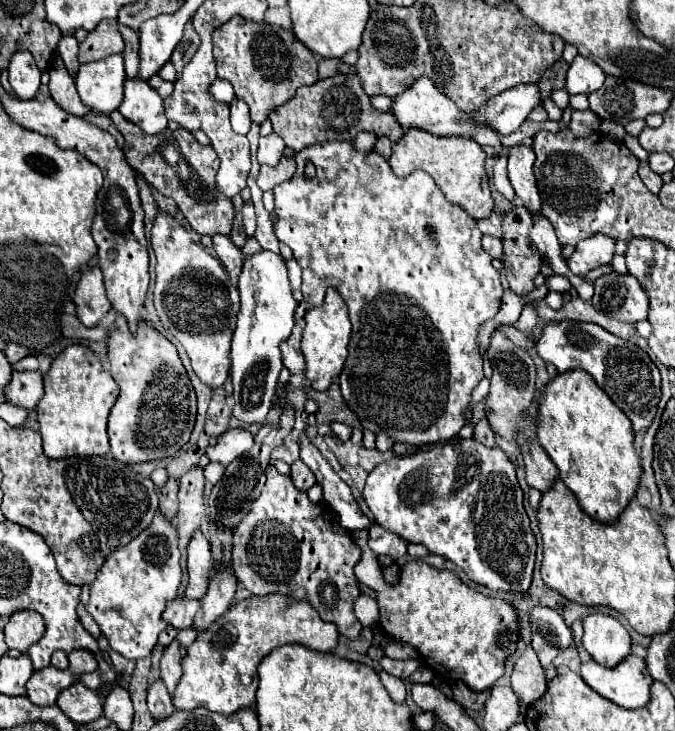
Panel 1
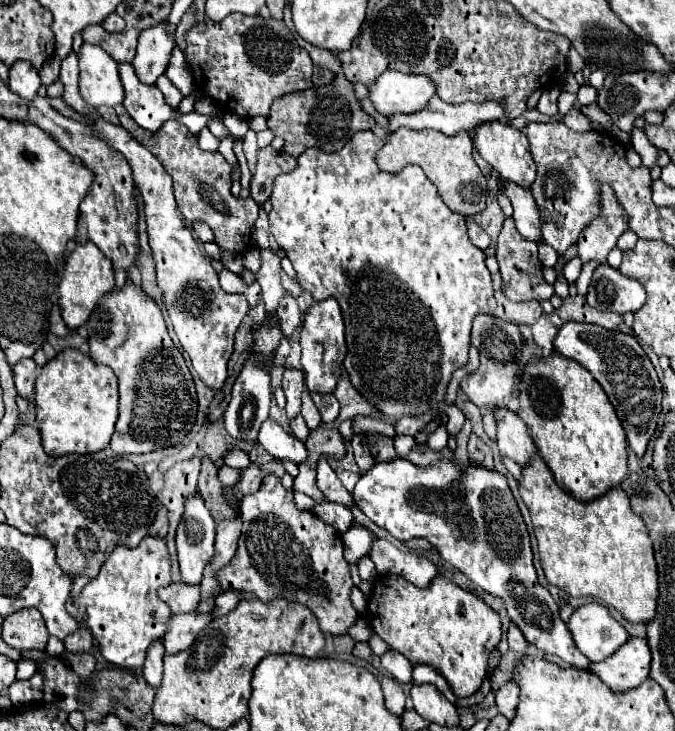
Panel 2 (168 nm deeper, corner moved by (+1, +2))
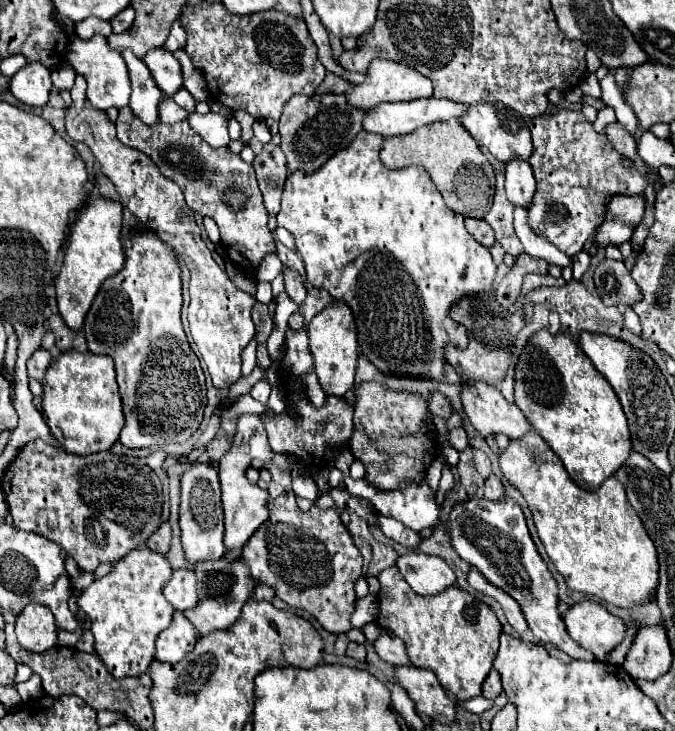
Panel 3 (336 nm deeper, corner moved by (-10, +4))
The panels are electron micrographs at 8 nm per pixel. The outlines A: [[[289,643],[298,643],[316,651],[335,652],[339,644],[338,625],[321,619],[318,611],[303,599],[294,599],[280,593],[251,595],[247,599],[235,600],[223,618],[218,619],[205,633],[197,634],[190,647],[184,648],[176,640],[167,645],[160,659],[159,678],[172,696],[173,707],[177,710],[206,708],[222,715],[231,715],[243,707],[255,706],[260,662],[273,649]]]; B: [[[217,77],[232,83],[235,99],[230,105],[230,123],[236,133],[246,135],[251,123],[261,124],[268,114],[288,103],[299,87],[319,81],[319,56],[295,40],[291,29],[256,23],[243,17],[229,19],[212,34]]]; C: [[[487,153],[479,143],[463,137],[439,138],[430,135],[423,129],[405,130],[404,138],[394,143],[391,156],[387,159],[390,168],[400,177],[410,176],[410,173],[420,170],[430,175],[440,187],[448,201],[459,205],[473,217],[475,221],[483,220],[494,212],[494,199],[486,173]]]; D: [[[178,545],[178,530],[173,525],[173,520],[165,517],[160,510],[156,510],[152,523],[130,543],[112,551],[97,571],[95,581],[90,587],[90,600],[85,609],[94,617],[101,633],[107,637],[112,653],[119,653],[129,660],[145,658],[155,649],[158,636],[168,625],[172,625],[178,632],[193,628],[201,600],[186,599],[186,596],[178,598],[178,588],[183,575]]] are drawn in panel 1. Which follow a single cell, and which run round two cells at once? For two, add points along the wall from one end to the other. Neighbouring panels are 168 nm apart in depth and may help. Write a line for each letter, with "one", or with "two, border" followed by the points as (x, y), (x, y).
A: two, border (187, 648), (181, 662), (183, 672), (173, 693), (170, 695)
B: two, border (235, 98), (241, 98), (245, 102), (249, 118), (253, 122)
C: one
D: two, border (177, 598), (174, 598), (165, 607), (161, 615), (169, 624)

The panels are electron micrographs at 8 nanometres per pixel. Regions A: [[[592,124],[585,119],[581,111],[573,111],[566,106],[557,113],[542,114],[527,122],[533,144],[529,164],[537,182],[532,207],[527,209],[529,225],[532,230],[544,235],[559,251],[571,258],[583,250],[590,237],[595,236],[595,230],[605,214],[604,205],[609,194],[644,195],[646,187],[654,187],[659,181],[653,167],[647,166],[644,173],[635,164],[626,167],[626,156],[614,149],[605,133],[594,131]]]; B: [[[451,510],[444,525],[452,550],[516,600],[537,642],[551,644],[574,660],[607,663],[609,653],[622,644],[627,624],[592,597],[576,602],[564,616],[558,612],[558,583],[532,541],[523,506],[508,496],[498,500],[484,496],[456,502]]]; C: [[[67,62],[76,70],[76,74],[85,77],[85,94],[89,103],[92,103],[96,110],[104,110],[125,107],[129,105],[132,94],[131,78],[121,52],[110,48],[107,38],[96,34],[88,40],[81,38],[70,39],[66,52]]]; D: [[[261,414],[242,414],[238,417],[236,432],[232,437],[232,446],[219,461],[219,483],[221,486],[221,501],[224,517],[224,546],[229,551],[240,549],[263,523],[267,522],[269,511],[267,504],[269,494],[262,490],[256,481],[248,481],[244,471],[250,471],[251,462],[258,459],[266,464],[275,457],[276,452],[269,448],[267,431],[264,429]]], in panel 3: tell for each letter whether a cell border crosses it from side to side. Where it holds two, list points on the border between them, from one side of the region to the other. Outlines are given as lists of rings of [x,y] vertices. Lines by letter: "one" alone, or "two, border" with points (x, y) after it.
A: one
B: two, border (563, 616), (563, 622), (568, 634), (578, 644), (588, 650), (595, 659)
C: one
D: one

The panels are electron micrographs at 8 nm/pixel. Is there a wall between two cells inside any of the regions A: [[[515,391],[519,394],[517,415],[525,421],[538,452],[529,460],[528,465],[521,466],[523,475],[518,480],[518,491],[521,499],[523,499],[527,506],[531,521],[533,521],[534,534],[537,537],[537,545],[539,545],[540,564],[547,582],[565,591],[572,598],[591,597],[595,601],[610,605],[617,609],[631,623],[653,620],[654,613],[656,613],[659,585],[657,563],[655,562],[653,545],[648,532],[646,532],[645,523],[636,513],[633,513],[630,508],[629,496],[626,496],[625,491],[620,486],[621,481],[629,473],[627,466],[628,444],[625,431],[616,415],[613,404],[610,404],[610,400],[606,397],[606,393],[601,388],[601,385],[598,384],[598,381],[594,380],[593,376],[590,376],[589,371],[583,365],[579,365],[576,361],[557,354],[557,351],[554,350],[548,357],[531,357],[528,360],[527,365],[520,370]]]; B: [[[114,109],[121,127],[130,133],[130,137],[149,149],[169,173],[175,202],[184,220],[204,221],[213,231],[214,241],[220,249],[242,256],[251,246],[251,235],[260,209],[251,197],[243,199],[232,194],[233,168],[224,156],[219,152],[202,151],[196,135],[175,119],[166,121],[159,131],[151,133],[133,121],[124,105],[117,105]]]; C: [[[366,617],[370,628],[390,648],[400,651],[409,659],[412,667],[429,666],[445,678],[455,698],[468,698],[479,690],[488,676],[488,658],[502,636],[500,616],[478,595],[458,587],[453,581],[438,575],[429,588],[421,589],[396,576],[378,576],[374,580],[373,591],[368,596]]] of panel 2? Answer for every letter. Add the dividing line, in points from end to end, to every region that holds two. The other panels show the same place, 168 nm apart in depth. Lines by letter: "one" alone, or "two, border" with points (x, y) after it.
A: two, border (538, 453), (551, 471), (554, 480), (578, 500), (590, 500), (614, 486), (619, 486)
B: one
C: one

